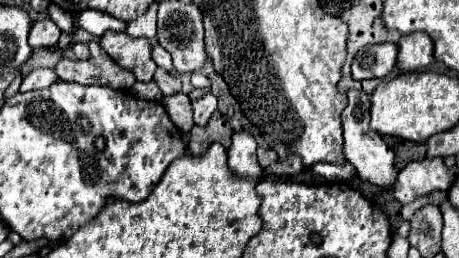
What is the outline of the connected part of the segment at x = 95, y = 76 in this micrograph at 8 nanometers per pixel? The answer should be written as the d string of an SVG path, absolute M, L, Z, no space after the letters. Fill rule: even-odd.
M94 41L88 43L89 58L87 60L60 58L55 66L55 72L59 74L61 80L127 90L135 82L135 76L129 70L117 66L99 45Z

